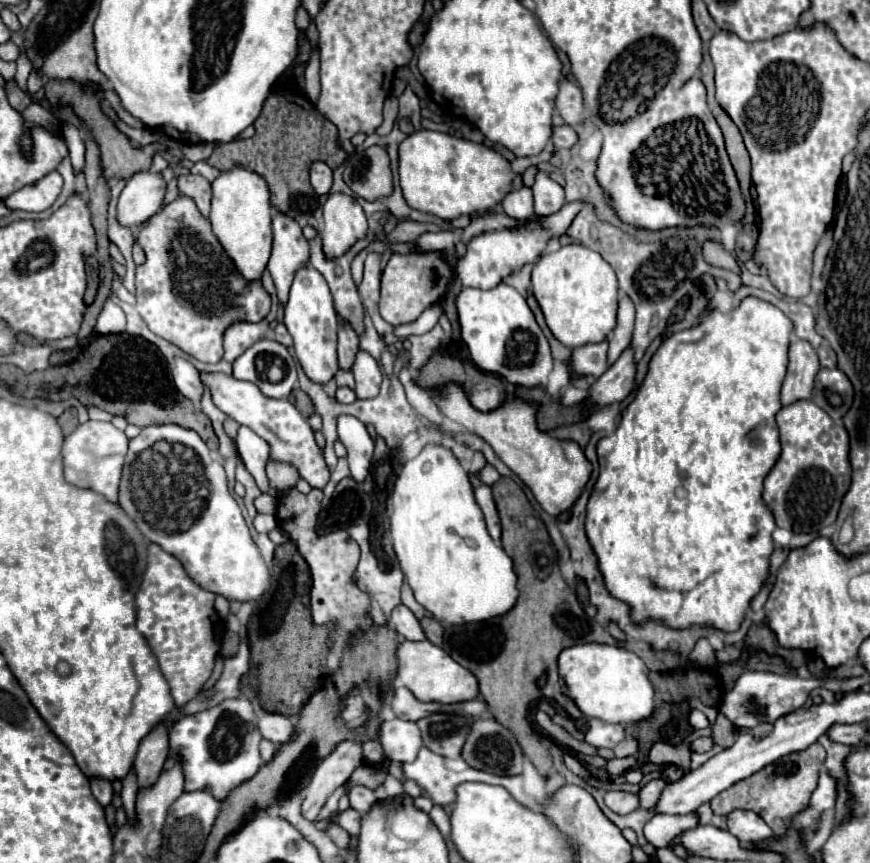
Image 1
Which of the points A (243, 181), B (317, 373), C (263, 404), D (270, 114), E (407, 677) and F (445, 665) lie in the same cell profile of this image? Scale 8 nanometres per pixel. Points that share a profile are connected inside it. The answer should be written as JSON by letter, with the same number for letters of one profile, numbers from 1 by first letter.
{"A":1,"B":2,"C":3,"D":4,"E":5,"F":5}

